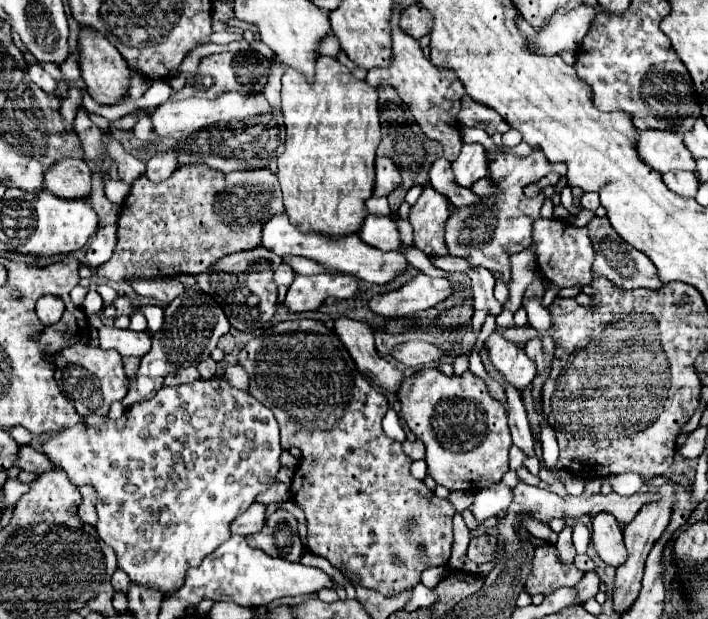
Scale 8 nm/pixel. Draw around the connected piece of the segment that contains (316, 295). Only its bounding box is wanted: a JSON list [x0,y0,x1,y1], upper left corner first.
[285,272,359,312]

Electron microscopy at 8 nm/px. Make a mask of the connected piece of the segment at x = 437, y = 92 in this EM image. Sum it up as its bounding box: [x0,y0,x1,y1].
[367,2,465,162]

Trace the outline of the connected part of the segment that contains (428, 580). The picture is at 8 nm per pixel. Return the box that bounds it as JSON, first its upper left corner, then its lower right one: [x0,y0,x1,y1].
[421,566,447,588]

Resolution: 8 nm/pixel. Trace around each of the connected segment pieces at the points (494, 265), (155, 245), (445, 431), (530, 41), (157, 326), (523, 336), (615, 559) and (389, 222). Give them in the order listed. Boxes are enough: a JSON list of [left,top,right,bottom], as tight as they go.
[[445,127,563,280],[95,164,283,282],[397,368,513,492],[525,4,597,56],[141,306,163,334],[503,326,533,340],[591,512,627,568],[357,216,401,250]]

